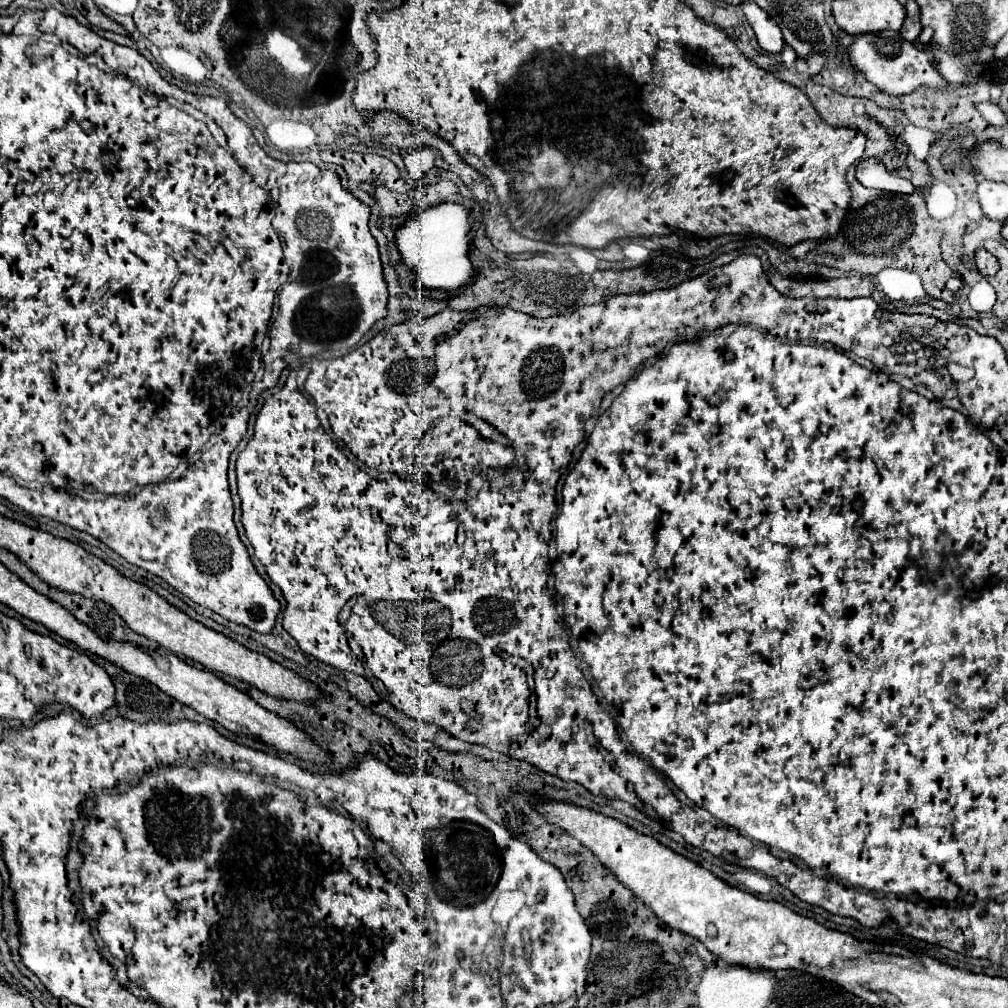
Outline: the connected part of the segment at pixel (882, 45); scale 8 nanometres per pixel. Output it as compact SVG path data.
M882 30L882 32L876 32L876 34L856 36L856 42L850 46L850 60L852 60L854 68L864 72L866 80L870 80L880 90L884 90L888 94L894 94L894 96L908 94L922 84L928 84L928 86L934 86L934 88L944 86L944 78L936 72L930 52L926 48L914 46L912 42L906 42L900 36L900 32Z

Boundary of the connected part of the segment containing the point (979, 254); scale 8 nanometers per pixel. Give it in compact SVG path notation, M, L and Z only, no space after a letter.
M978 248L978 250L976 250L976 266L978 266L980 274L986 276L986 278L988 278L988 276L996 276L998 270L1000 270L998 260L996 260L988 250L984 250L984 248Z

